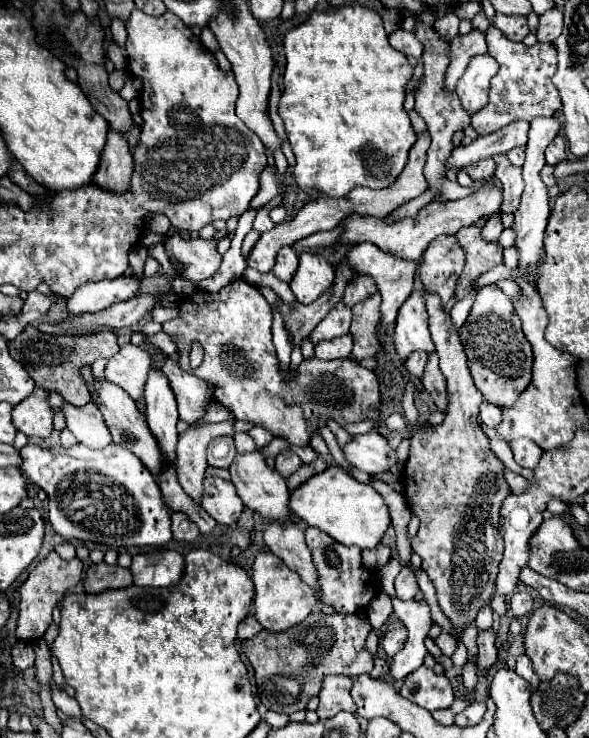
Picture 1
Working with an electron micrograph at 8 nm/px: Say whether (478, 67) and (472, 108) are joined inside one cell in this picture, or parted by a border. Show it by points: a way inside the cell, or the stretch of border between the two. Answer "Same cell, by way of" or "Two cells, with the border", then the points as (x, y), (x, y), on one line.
Same cell, by way of (469, 80), (473, 107)

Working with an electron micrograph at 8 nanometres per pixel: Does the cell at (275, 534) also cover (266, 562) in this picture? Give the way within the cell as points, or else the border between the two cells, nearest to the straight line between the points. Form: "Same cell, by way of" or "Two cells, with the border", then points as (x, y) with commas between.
Two cells, with the border (269, 550), (276, 554), (276, 557), (282, 558), (284, 565), (287, 565), (288, 569), (294, 570), (299, 574), (303, 582), (306, 582), (314, 590)

